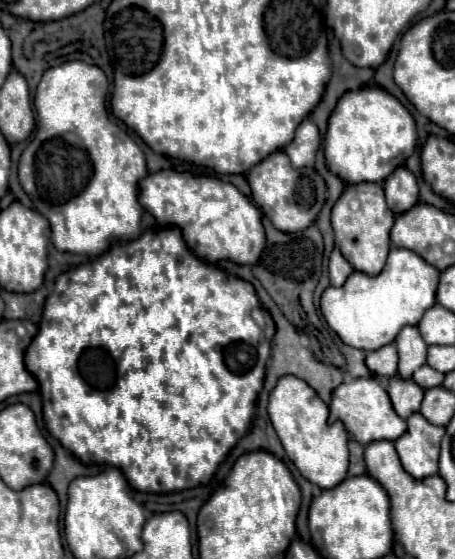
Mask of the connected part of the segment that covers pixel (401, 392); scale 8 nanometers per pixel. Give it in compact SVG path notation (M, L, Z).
M392 376L386 392L400 418L406 420L410 414L420 410L424 390L418 388L418 384L414 384L414 380L404 380L400 376Z

